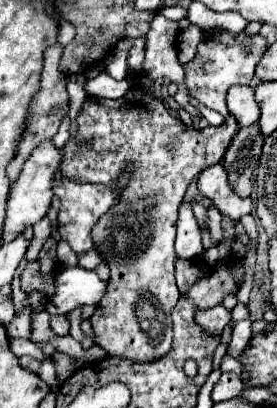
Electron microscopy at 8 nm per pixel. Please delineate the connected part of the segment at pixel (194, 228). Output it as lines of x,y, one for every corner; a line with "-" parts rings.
182,203
178,211
178,233
176,233
176,255
180,259
196,261
204,253
202,247
202,233
192,215
190,203

